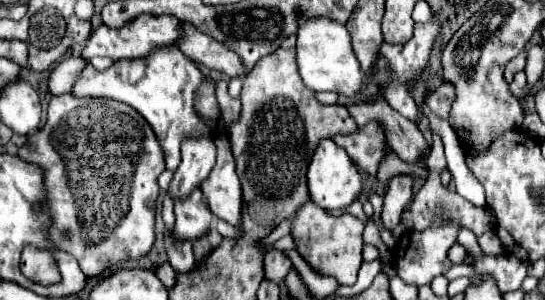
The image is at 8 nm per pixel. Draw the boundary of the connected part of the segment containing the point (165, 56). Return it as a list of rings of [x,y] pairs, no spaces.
[[[155,48],[155,52],[143,58],[123,58],[113,62],[107,70],[97,70],[91,62],[79,72],[77,82],[71,88],[73,96],[83,98],[111,98],[117,102],[125,102],[135,108],[153,128],[159,138],[159,144],[165,152],[167,168],[175,172],[179,166],[179,144],[187,136],[209,136],[207,126],[201,122],[199,114],[193,108],[195,88],[203,82],[203,74],[197,64],[183,56],[179,48]]]

